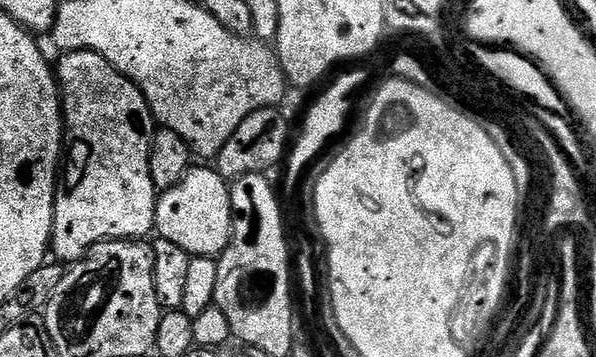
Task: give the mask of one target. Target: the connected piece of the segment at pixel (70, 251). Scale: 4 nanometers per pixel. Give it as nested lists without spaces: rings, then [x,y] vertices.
[[[67,52],[60,57],[61,61],[56,61],[55,71],[57,74],[57,84],[61,87],[61,110],[65,113],[65,135],[70,141],[81,144],[81,148],[85,153],[81,156],[81,165],[77,168],[77,173],[73,176],[73,185],[69,189],[58,191],[57,201],[55,202],[55,218],[53,219],[53,242],[51,245],[51,256],[54,261],[60,262],[66,266],[72,266],[78,260],[82,260],[91,249],[97,244],[103,243],[104,240],[139,240],[144,241],[148,232],[152,233],[157,227],[155,222],[155,210],[157,209],[158,191],[155,182],[151,182],[151,162],[149,155],[151,154],[151,141],[155,131],[155,121],[151,110],[147,106],[147,98],[143,98],[143,94],[139,90],[139,86],[135,86],[135,82],[131,82],[123,74],[119,74],[119,70],[115,70],[115,66],[111,66],[111,62],[107,62],[107,58],[103,58],[94,52]]]

